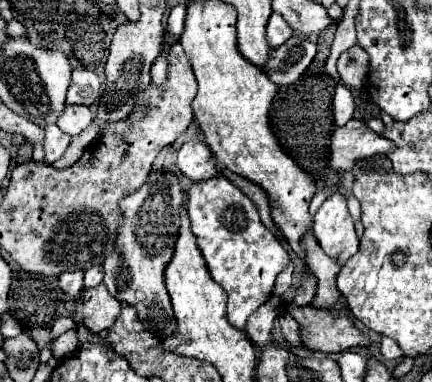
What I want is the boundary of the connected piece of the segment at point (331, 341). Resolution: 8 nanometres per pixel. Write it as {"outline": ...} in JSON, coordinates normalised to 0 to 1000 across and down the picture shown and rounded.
{"outline":[[[718,798],[676,804],[669,809],[669,819],[690,840],[690,851],[694,851],[699,908],[713,914],[713,919],[722,919],[722,924],[764,929],[773,919],[792,924],[792,919],[815,914],[815,908],[829,908],[829,903],[856,903],[852,882],[838,877],[806,830],[787,830],[787,825],[769,819],[769,814],[741,814],[741,809],[727,809]]]}

